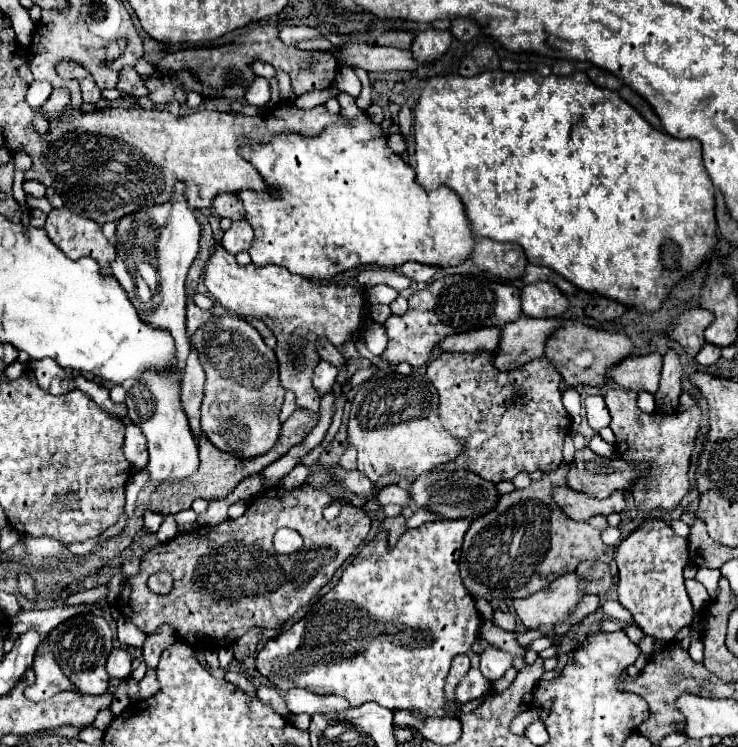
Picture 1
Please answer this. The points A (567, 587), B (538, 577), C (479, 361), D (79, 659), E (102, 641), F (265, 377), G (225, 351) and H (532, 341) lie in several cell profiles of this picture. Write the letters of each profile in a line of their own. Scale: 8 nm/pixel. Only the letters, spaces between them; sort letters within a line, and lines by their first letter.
A
B
C
D E
F G
H

